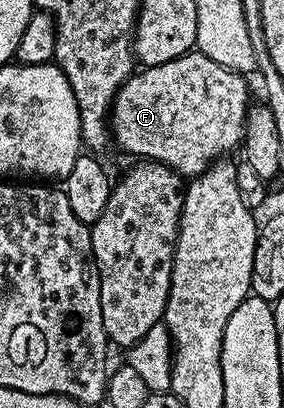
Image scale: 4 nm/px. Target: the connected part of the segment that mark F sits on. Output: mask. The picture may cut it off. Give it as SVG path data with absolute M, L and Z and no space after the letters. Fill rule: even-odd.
M197 49L165 65L136 70L115 94L109 112L113 143L140 160L164 163L180 176L194 177L243 142L248 80L209 61Z

